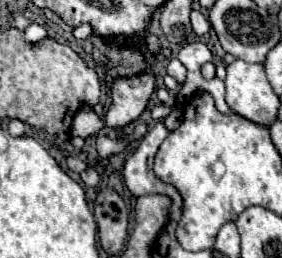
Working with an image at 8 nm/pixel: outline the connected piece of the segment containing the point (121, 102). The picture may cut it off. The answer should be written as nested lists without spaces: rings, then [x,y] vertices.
[[[141,72],[117,78],[111,86],[111,106],[105,114],[105,126],[121,128],[139,118],[153,92],[155,92],[153,74]]]

